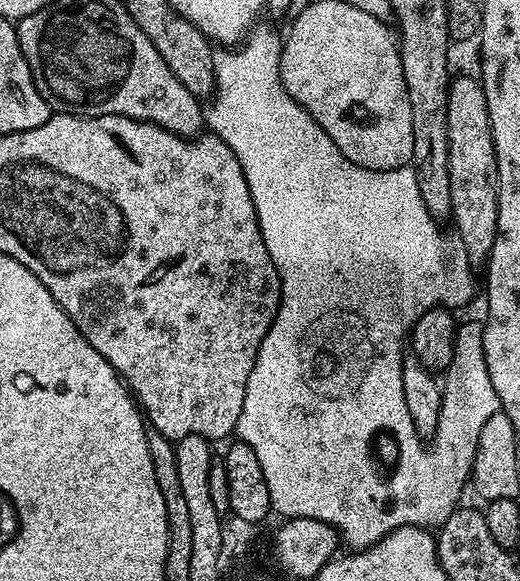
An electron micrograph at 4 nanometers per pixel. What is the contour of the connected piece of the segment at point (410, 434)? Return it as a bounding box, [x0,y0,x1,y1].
[205,21,501,552]

